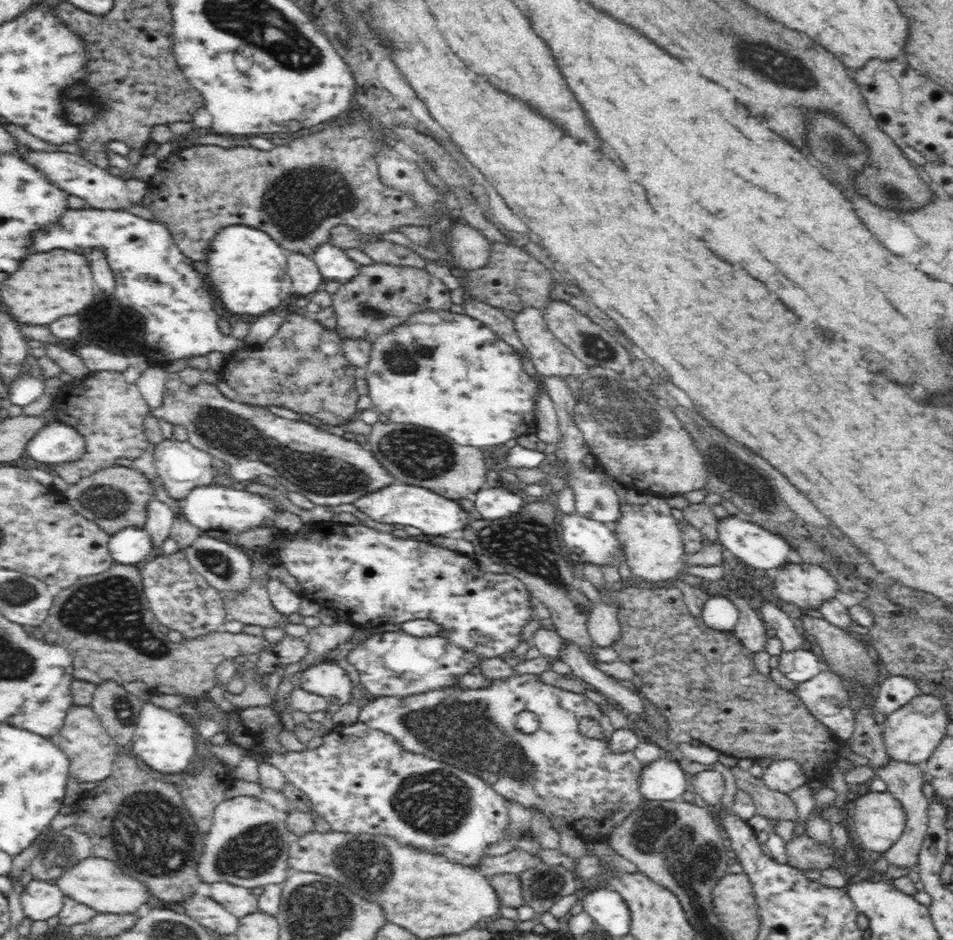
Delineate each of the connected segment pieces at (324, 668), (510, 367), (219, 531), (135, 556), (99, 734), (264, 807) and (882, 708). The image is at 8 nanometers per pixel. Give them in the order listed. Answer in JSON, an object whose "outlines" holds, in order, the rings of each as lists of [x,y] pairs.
{"outlines":[[[[330,660],[310,666],[308,670],[300,672],[296,678],[296,684],[300,690],[308,690],[316,696],[334,698],[338,706],[350,700],[352,680],[336,662],[330,662]]],[[[420,312],[394,332],[380,336],[372,344],[372,358],[362,376],[370,386],[372,408],[398,424],[416,424],[438,430],[462,446],[500,446],[506,440],[532,434],[534,418],[534,382],[522,372],[520,354],[500,340],[486,324],[452,312]]],[[[212,484],[212,486],[198,486],[194,488],[184,500],[182,500],[182,510],[186,520],[202,532],[206,538],[216,538],[222,542],[236,542],[238,536],[246,530],[254,530],[262,526],[266,520],[278,518],[276,502],[272,498],[262,498],[258,494],[246,492],[246,490],[232,490],[222,484]]],[[[124,528],[110,538],[110,556],[116,564],[140,566],[148,556],[152,556],[154,542],[146,528]]],[[[72,706],[66,716],[66,726],[58,736],[52,738],[52,742],[68,754],[70,758],[70,774],[78,782],[104,782],[114,772],[114,760],[118,760],[120,748],[110,738],[108,730],[104,728],[102,720],[90,706]]],[[[238,796],[222,802],[214,812],[212,828],[206,832],[206,850],[200,856],[200,876],[206,884],[226,882],[242,888],[264,888],[266,884],[284,884],[292,874],[290,846],[296,840],[282,814],[268,802],[250,796]]],[[[892,674],[884,682],[878,684],[874,692],[874,710],[882,712],[884,716],[890,716],[892,712],[900,710],[902,706],[910,704],[914,698],[922,696],[924,690],[916,686],[914,678],[902,676],[902,674]]]]}

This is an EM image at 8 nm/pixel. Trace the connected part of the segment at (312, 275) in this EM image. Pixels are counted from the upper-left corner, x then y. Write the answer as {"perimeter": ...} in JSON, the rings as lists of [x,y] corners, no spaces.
{"perimeter":[[[288,254],[288,274],[292,278],[296,298],[318,292],[320,284],[324,282],[318,264],[304,254]]]}

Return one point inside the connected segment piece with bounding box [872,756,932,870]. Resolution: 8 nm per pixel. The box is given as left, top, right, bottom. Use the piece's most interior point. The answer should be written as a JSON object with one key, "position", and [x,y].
{"position":[904,780]}

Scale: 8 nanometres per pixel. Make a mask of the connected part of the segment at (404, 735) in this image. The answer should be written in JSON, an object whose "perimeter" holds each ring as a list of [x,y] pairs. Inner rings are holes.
{"perimeter":[[[516,674],[510,678],[498,678],[492,680],[486,688],[434,688],[430,692],[420,692],[414,696],[398,698],[398,696],[384,696],[376,698],[374,702],[366,704],[360,710],[360,724],[368,724],[374,730],[384,732],[390,736],[398,746],[402,746],[406,752],[412,754],[428,754],[434,760],[440,760],[444,764],[450,764],[458,770],[464,770],[476,778],[480,778],[484,784],[488,784],[502,800],[510,804],[518,804],[526,812],[534,812],[536,808],[544,812],[552,824],[552,828],[560,826],[560,820],[564,820],[574,832],[578,832],[586,842],[592,840],[610,840],[612,832],[622,826],[624,820],[628,820],[642,804],[648,802],[646,796],[642,796],[640,780],[644,772],[644,764],[636,760],[632,752],[616,752],[610,748],[612,734],[616,732],[608,720],[606,714],[598,708],[596,702],[586,698],[584,694],[566,692],[562,688],[544,684],[538,674]],[[520,712],[534,712],[540,718],[540,728],[536,732],[522,732],[516,728],[516,716]],[[582,718],[596,720],[606,740],[594,740],[588,736],[582,736],[578,732],[578,722]]]}

